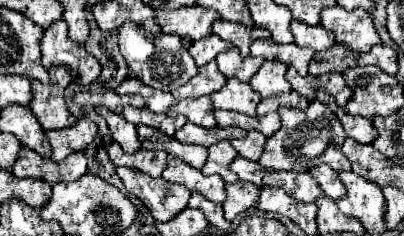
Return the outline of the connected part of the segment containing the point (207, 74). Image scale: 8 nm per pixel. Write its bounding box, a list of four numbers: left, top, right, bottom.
[173,61,225,99]

